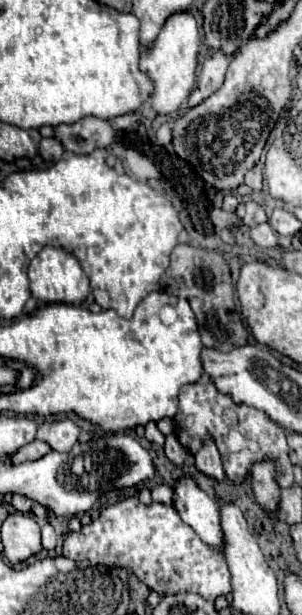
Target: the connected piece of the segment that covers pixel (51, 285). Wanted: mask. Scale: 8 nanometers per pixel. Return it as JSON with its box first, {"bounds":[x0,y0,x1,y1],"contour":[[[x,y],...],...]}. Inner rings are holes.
{"bounds":[28,247,90,305],"contour":[[[44,247],[28,267],[28,279],[30,279],[30,293],[38,301],[44,303],[70,303],[70,305],[80,305],[86,301],[90,293],[90,283],[88,277],[84,275],[80,263],[76,261],[74,255],[56,249],[56,247]]]}

